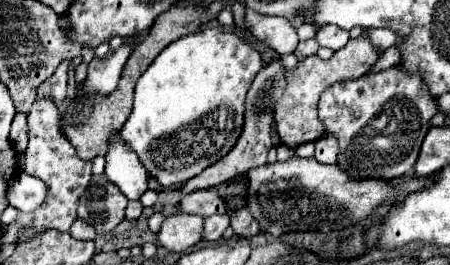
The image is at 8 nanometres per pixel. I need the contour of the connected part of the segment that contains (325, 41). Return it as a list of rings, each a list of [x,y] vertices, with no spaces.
[[[330,24],[330,26],[322,26],[322,28],[318,30],[316,40],[318,40],[320,46],[326,46],[326,48],[332,48],[332,50],[338,50],[340,46],[344,46],[344,44],[350,40],[350,36],[348,36],[346,30],[342,30],[342,28]]]

